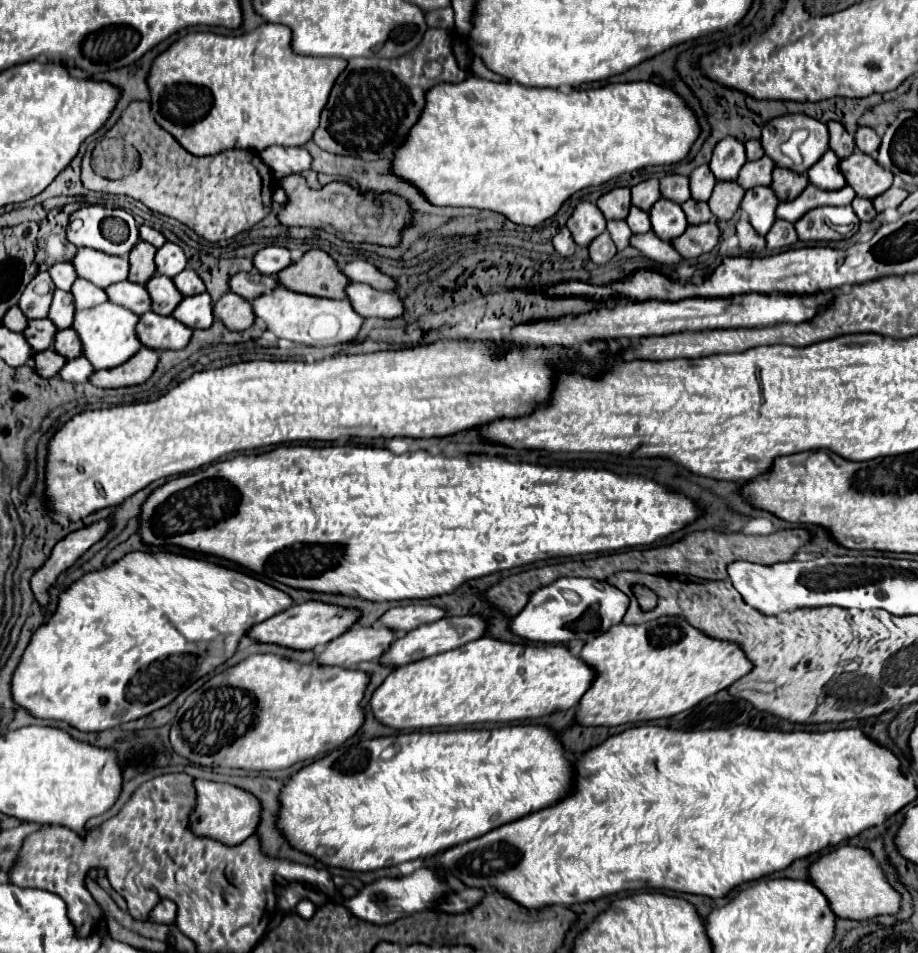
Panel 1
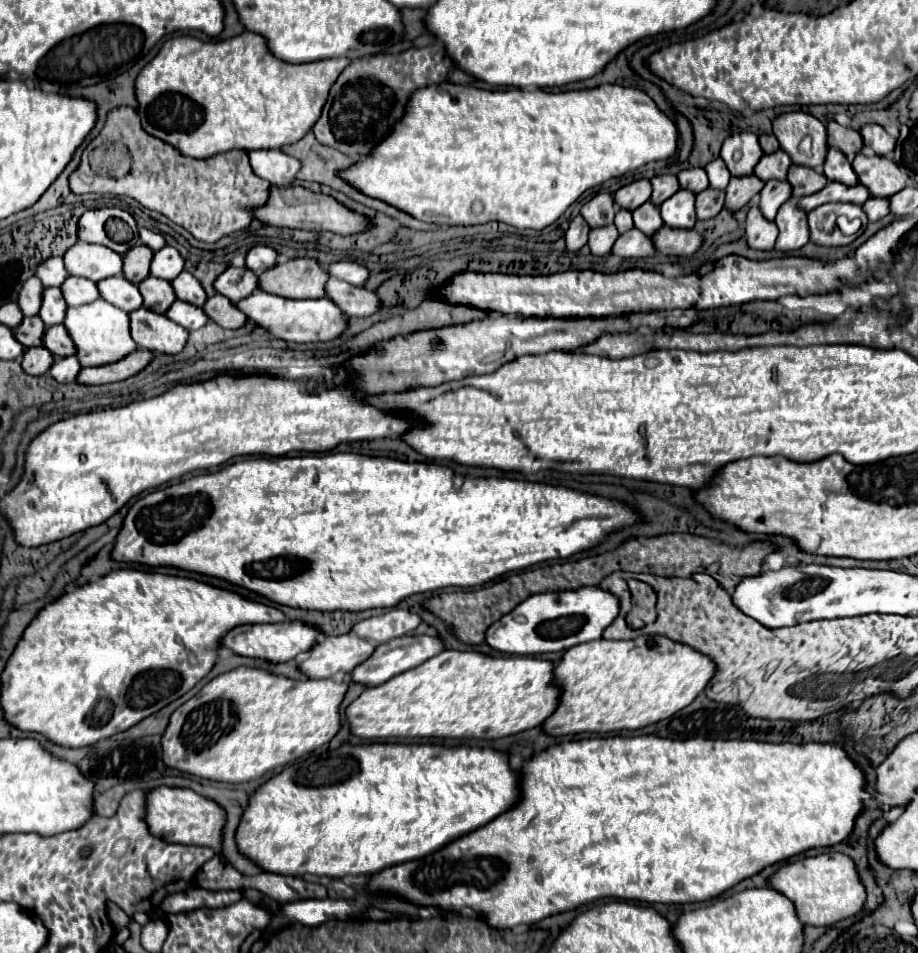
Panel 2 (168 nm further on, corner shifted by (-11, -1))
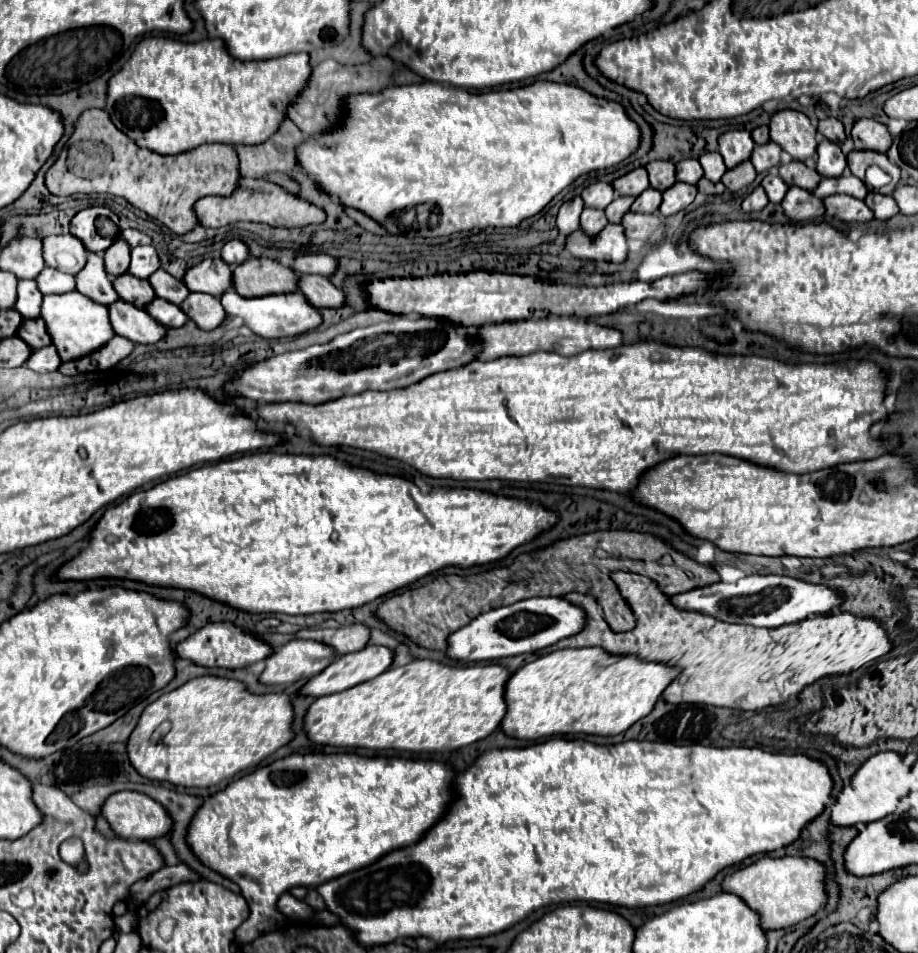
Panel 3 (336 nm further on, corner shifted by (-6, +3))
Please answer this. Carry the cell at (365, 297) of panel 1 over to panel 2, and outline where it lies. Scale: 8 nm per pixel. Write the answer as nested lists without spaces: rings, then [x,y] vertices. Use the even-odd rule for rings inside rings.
[[[329,278],[327,280],[327,298],[339,306],[339,310],[351,318],[351,316],[371,316],[381,308],[381,302],[375,292],[351,286],[343,280]]]

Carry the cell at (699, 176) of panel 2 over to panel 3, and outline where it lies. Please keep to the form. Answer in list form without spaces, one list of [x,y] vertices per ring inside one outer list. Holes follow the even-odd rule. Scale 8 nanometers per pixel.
[[[682,160],[676,164],[676,180],[680,180],[680,182],[698,184],[702,174],[704,174],[704,170],[698,160]]]

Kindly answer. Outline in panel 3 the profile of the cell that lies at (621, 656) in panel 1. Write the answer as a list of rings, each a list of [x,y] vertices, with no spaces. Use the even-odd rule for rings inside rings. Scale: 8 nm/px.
[[[598,646],[554,650],[514,672],[506,688],[506,702],[510,704],[510,712],[506,712],[506,720],[502,720],[502,730],[508,736],[516,736],[524,740],[538,740],[556,734],[572,734],[572,732],[614,736],[628,730],[640,718],[648,716],[660,702],[664,690],[680,674],[682,668],[666,666],[662,662],[648,662],[636,654],[610,654]]]

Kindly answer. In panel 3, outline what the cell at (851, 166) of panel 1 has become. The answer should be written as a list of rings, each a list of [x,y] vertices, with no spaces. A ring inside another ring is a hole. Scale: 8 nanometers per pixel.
[[[852,150],[848,154],[848,168],[852,170],[854,176],[858,176],[860,180],[864,180],[864,170],[868,166],[880,166],[884,172],[888,172],[892,176],[892,182],[884,188],[880,188],[880,194],[892,194],[892,190],[896,188],[898,180],[900,180],[900,168],[896,164],[892,164],[888,160],[886,154],[880,152],[872,152],[872,150]]]

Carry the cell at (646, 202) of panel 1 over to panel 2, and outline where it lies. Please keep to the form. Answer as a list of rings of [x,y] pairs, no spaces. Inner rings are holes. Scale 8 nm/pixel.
[[[661,174],[661,176],[653,176],[651,178],[653,184],[653,194],[651,194],[651,202],[655,206],[661,206],[671,194],[675,194],[679,190],[679,182],[677,176],[673,174]]]

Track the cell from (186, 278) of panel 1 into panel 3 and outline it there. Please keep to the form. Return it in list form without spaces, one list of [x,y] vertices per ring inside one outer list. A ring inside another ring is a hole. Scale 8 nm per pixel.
[[[158,270],[154,272],[154,276],[148,278],[150,284],[154,286],[154,292],[158,298],[164,298],[172,304],[182,304],[184,298],[190,294],[190,290],[186,288],[186,284],[174,276],[170,276],[168,272],[164,270]]]

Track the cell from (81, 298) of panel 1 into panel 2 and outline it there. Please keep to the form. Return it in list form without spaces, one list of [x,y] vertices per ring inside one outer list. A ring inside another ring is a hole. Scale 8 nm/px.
[[[67,276],[67,280],[63,280],[63,284],[59,288],[61,288],[63,298],[67,300],[69,306],[89,304],[89,302],[93,302],[93,300],[99,298],[99,290],[97,290],[95,282],[91,282],[87,278]]]

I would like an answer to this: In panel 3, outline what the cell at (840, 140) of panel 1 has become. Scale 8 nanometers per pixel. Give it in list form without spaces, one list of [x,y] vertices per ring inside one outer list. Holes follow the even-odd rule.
[[[824,118],[824,120],[820,120],[820,122],[818,122],[818,132],[820,132],[824,138],[828,138],[828,140],[832,140],[832,142],[836,142],[836,144],[842,144],[842,142],[846,140],[844,126],[842,126],[842,122],[836,120],[836,118]]]

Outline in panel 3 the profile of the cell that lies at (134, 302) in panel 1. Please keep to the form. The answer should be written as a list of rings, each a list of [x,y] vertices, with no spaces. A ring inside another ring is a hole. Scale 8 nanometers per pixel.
[[[90,254],[86,268],[76,276],[76,290],[106,306],[120,300],[120,296],[114,290],[114,280],[104,268],[102,254]]]

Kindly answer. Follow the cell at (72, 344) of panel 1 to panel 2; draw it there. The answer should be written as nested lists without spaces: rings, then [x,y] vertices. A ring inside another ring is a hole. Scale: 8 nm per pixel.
[[[61,324],[45,328],[43,346],[45,346],[53,356],[57,356],[57,358],[65,358],[65,356],[73,356],[73,354],[75,354],[75,346],[73,346],[67,330],[65,330]]]

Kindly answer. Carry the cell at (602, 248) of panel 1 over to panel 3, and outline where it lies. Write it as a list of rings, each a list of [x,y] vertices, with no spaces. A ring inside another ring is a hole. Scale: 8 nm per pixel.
[[[584,208],[582,216],[580,216],[580,226],[584,230],[586,236],[596,236],[604,226],[608,224],[606,216],[602,210],[592,210],[592,208]]]

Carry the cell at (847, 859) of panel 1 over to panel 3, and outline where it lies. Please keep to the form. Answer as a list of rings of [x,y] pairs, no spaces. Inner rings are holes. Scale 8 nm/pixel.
[[[762,858],[724,880],[724,890],[742,896],[762,916],[766,930],[790,928],[826,906],[826,866],[814,858]]]

